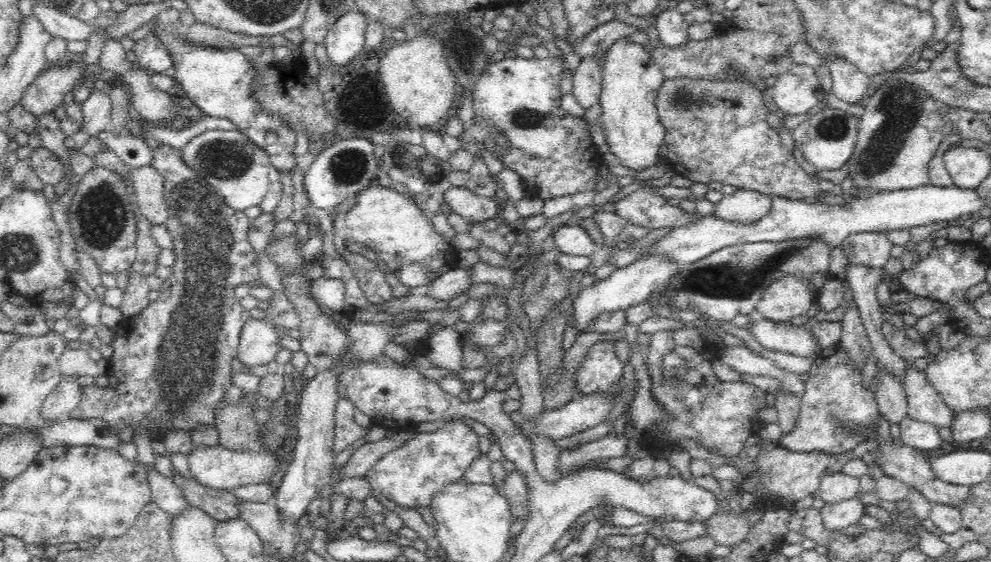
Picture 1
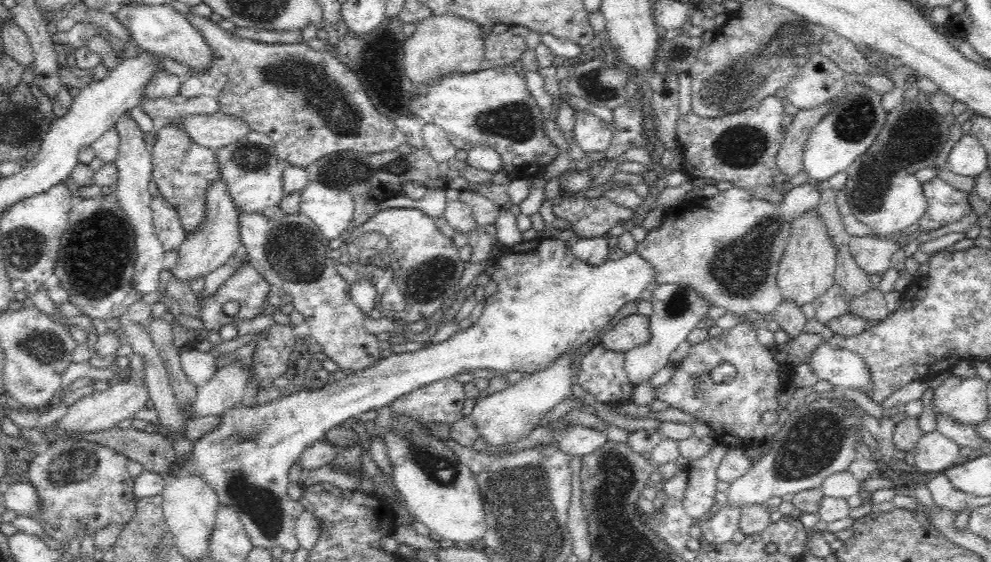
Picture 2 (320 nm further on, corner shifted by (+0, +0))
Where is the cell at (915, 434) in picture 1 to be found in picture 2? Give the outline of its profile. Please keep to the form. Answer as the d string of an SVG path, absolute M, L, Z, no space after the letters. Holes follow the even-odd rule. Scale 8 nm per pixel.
M937 430L923 434L912 450L915 454L915 466L921 473L944 473L963 461L960 448L961 446Z

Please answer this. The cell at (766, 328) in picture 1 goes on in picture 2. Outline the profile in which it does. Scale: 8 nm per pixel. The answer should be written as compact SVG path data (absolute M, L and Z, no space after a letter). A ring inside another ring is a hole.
M825 340L808 363L820 380L831 382L835 388L857 390L868 396L874 391L870 369L859 354L850 350L834 350Z

